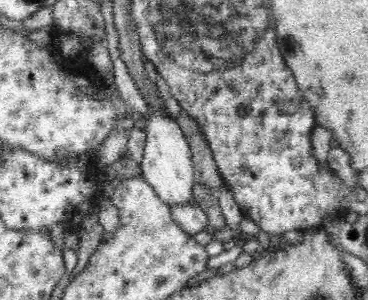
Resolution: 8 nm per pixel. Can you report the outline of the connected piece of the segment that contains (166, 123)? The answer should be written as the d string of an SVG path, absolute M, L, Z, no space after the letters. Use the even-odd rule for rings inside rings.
M151 106L149 109L150 117L146 119L146 145L140 161L140 175L153 187L162 204L169 207L190 205L190 199L194 198L196 176L189 141L180 126L168 114L155 113Z

